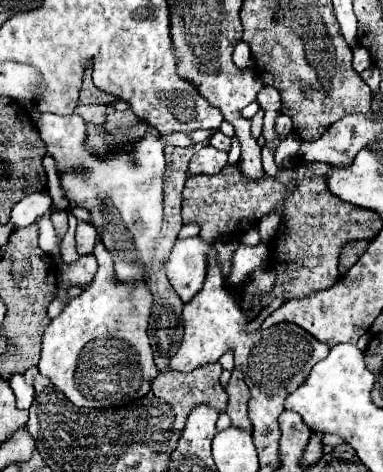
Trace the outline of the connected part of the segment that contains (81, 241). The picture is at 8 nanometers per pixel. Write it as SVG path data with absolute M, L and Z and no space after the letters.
M78 222L76 228L76 250L78 254L90 254L96 246L98 234L90 222Z

